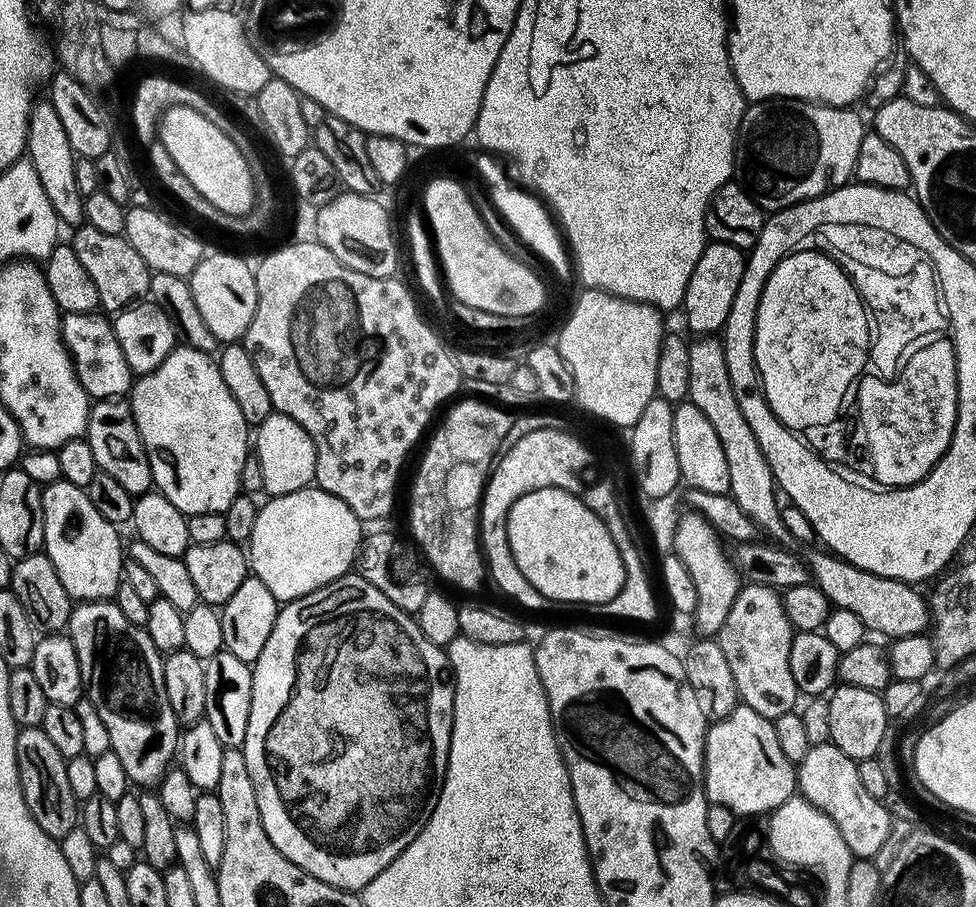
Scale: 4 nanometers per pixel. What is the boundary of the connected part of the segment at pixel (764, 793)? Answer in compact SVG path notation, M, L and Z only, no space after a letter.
M737 706L726 718L715 721L704 737L704 793L713 804L726 806L737 817L763 817L781 808L798 792L797 769L782 754L778 746L778 734L774 734L771 720L743 706Z

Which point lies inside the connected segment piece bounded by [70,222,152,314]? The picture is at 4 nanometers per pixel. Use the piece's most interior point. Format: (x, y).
(122, 276)

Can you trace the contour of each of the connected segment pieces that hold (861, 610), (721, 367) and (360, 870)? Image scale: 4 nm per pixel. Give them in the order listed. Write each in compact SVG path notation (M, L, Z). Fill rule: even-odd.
M827 550L819 551L806 560L816 587L822 590L822 594L826 594L829 605L850 610L850 614L862 618L869 633L877 632L880 636L888 636L887 638L899 638L921 635L929 627L929 601L925 597L923 600L913 585L847 564L845 560Z
M708 334L703 338L693 339L688 349L690 350L688 400L694 406L698 406L702 414L706 414L710 426L714 426L714 434L718 434L718 442L722 442L722 454L726 454L726 470L730 470L728 492L763 535L765 532L766 535L773 536L771 539L777 545L791 545L794 539L783 525L781 509L776 506L778 485L772 479L772 471L762 454L762 446L758 446L758 438L754 438L754 430L750 430L750 422L746 422L742 406L738 406L738 398L730 382L723 339Z
M340 574L337 575L334 582L322 586L302 598L289 600L281 607L274 622L274 630L270 630L270 638L266 638L266 646L262 646L262 654L258 654L256 663L251 665L251 670L252 701L250 702L250 722L246 726L243 749L246 767L252 771L254 786L260 793L258 808L262 814L262 826L266 826L266 834L270 834L270 842L274 842L276 849L286 858L290 858L290 862L294 862L314 878L318 878L335 888L363 890L371 880L378 878L378 874L382 874L382 870L386 866L390 866L390 862L394 862L394 858L398 858L398 854L402 854L402 850L406 850L406 846L410 846L410 842L414 842L414 838L422 830L422 826L426 826L426 822L438 802L440 788L444 785L444 775L448 769L448 751L452 741L452 701L454 699L454 680L450 675L450 665L445 649L441 645L430 642L430 638L426 638L426 634L422 634L422 630L415 619L398 606L394 606L394 602L390 602L390 598L386 598L386 594L382 594L382 590L370 586L370 582L366 582L366 578L362 578L359 574L352 574L352 576Z

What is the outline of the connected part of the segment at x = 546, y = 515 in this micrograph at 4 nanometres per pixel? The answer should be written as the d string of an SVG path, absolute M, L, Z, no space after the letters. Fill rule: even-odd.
M539 488L514 502L508 508L508 541L521 577L527 580L541 597L565 600L568 604L602 606L618 594L624 585L624 563L610 530L602 520L584 505L575 491L566 488Z

